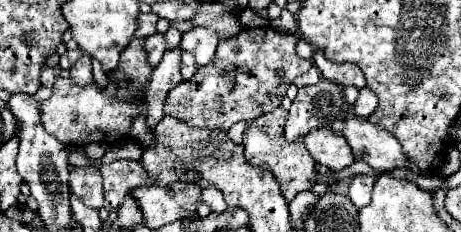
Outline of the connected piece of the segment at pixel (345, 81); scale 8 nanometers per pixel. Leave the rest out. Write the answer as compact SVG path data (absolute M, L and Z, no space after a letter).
M317 51L313 55L313 63L315 67L323 73L325 79L333 81L333 83L339 83L339 85L353 85L357 89L363 89L365 87L365 77L363 77L363 71L353 65L353 63L331 63L325 59L323 51Z

